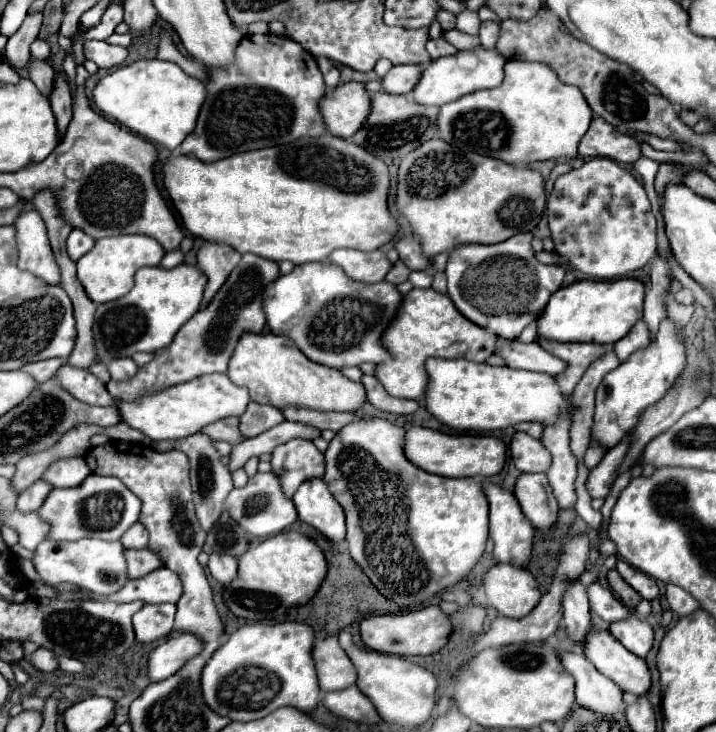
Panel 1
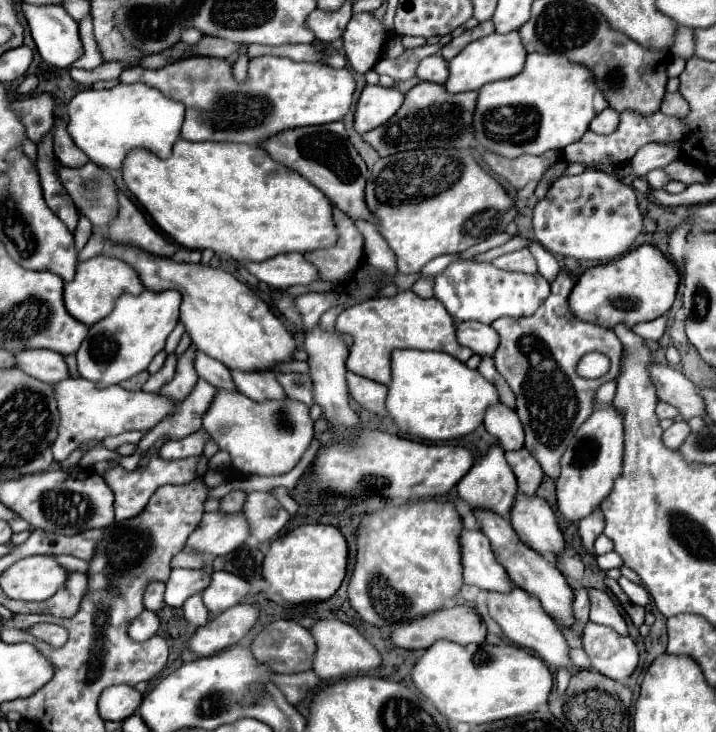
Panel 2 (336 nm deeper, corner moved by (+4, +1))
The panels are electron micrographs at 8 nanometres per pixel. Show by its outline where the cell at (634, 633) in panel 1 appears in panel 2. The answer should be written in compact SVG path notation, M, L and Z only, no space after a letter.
M596 588L588 590L590 594L590 620L596 624L604 624L614 628L618 634L628 634L626 622L622 618L622 614L618 612L616 604L612 602L612 598Z

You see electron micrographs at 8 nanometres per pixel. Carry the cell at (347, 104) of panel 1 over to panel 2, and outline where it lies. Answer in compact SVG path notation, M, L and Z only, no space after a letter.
M366 86L356 106L354 114L354 128L356 132L364 134L382 124L386 124L402 106L404 94L396 88L384 86Z

